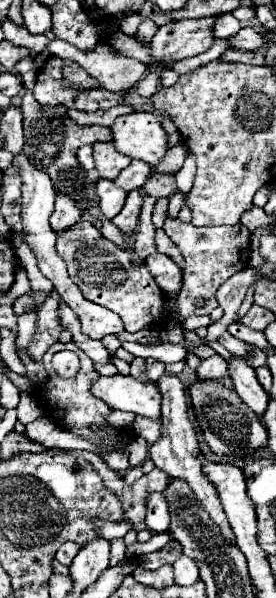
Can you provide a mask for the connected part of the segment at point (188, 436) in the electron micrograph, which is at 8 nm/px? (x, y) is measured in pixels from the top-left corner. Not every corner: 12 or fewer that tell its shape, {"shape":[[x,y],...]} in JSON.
{"shape":[[158,379],[162,437],[150,459],[170,477],[188,481],[234,545],[216,487],[204,467],[186,413],[186,387]]}

